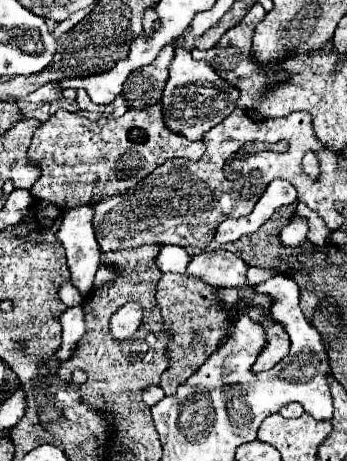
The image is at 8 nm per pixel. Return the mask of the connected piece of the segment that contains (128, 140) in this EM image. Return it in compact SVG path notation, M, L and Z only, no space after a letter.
M161 103L143 108L143 110L127 110L123 116L101 116L99 120L89 120L81 114L73 114L67 110L59 110L53 114L33 136L29 158L41 168L43 176L37 180L37 184L29 190L31 196L49 200L55 206L69 210L83 204L95 206L105 196L125 192L131 186L139 184L145 176L149 176L157 166L175 160L175 158L187 158L187 160L199 160L205 154L205 144L201 142L189 142L183 136L177 136L173 132L167 132L163 122Z

